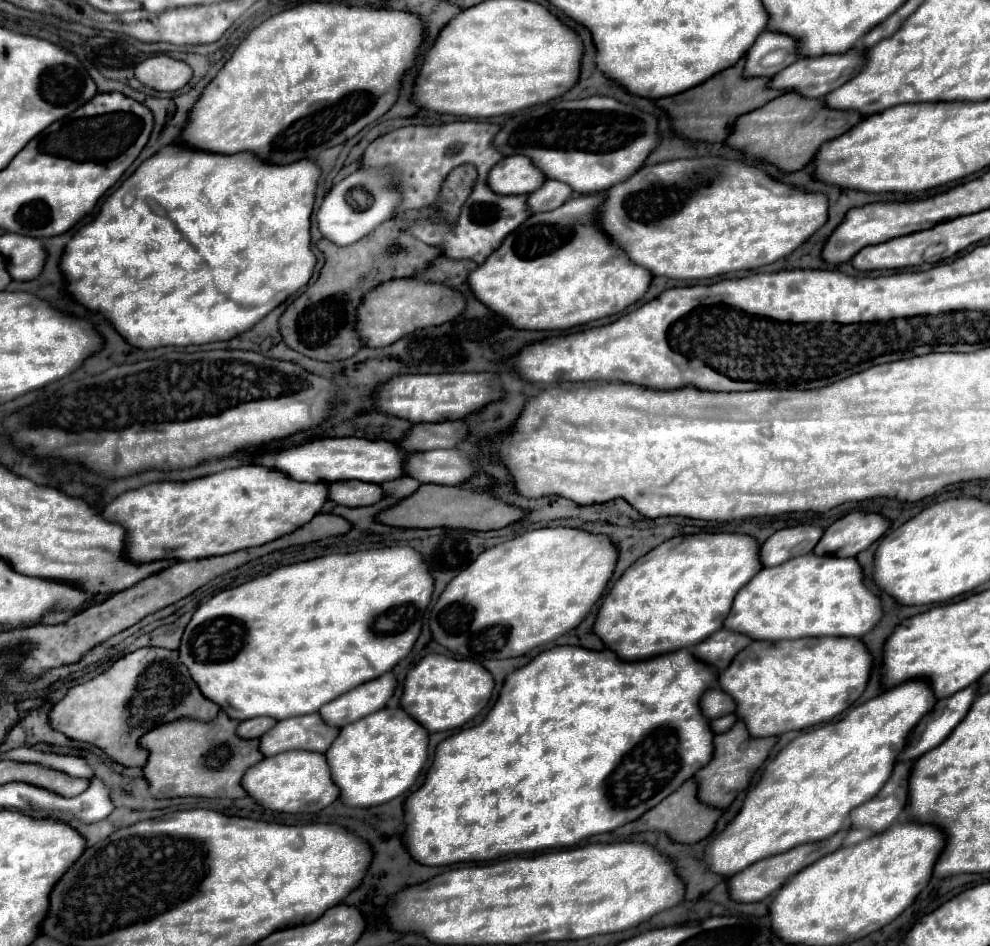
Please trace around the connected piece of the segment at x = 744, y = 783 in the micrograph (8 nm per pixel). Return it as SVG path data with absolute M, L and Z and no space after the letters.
M742 719L736 721L736 725L714 737L714 757L708 763L708 767L702 767L696 773L698 779L698 797L702 803L708 803L710 807L728 807L738 793L748 789L752 777L766 761L770 749L774 747L778 737L752 737L746 731L746 723Z

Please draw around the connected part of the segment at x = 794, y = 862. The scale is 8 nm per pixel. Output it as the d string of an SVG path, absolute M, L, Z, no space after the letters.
M842 829L838 831L836 835L824 839L824 841L818 841L818 843L802 843L802 845L796 845L792 847L790 851L784 851L784 853L778 853L778 855L772 855L772 857L766 857L758 863L754 863L752 867L746 867L744 871L736 873L734 877L728 879L728 885L730 885L730 897L734 901L740 901L740 903L754 903L754 901L764 901L768 895L772 895L774 891L778 891L782 887L782 883L796 875L798 871L802 871L804 867L812 865L814 861L822 859L824 855L828 853L834 853L836 849L840 849L844 837L850 833L850 829Z

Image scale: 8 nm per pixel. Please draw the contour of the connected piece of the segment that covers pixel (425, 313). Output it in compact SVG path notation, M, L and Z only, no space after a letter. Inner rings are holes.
M414 277L392 279L364 297L364 303L360 305L360 337L368 347L386 347L416 329L452 321L462 315L464 309L466 297L444 283L432 283Z

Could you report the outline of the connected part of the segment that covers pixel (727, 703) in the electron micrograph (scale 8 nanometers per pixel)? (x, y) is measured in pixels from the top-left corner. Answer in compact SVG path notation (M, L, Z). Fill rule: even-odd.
M712 687L706 691L706 695L702 695L700 707L708 719L718 719L730 713L736 713L736 701L718 687Z

